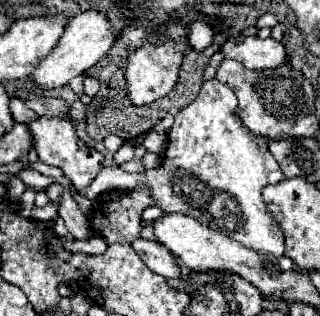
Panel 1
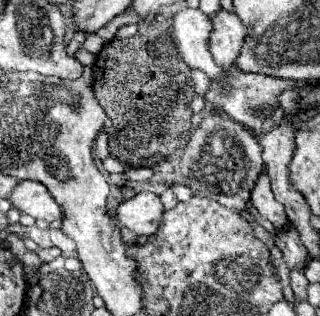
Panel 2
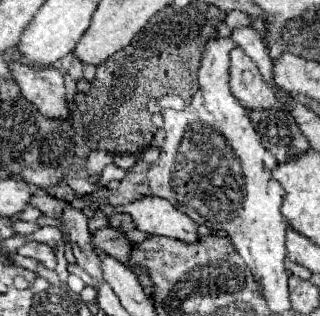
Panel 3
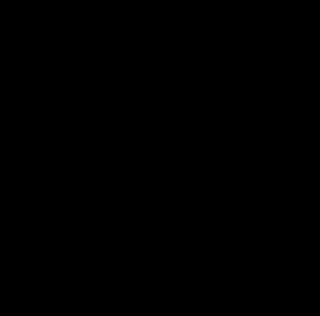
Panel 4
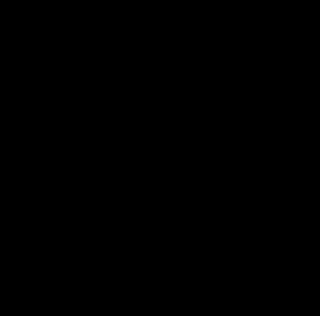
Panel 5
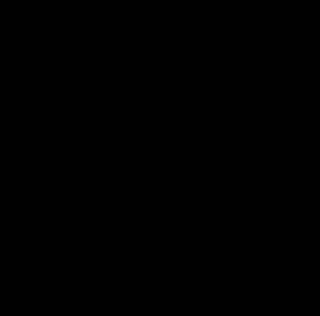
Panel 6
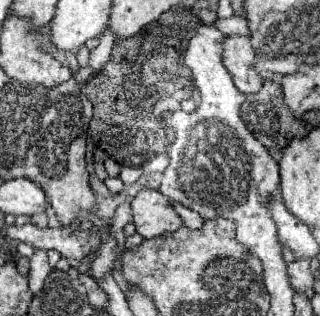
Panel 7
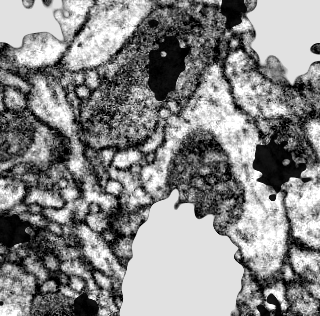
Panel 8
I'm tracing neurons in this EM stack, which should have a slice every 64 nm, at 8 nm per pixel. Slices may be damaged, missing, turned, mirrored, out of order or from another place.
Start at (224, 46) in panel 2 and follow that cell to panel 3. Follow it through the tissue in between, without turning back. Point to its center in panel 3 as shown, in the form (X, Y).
(248, 88)

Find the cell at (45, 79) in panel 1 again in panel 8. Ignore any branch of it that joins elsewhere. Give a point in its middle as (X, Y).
(112, 22)

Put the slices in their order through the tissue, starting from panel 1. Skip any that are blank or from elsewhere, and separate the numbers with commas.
1, 8, 3, 7, 2

